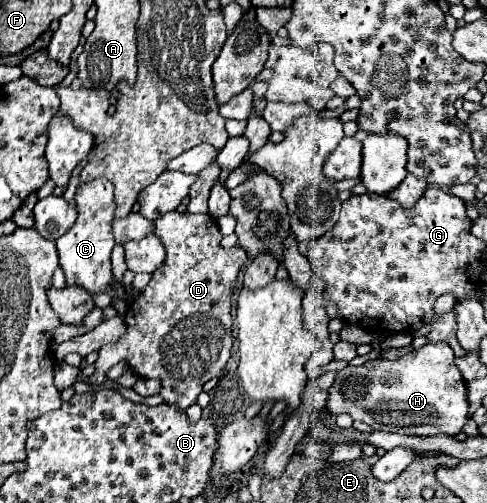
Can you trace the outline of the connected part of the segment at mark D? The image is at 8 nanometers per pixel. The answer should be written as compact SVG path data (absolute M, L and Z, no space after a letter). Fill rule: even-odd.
M167 212L165 216L155 220L155 236L165 246L167 260L161 268L153 272L151 282L141 292L141 296L127 306L127 314L125 314L127 332L123 334L123 338L117 344L109 344L99 350L99 358L93 364L95 372L89 378L89 384L93 388L101 388L103 384L107 384L109 368L121 360L127 360L129 366L141 378L159 378L163 382L161 396L165 398L167 404L177 404L181 410L187 410L201 394L203 384L219 376L229 360L231 344L233 344L231 294L235 288L237 274L247 260L247 254L239 246L223 248L219 244L223 236L217 228L217 222L209 214Z

